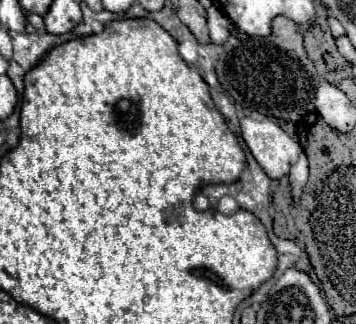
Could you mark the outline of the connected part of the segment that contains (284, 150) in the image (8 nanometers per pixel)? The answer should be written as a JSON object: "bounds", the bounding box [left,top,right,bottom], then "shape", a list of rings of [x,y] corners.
{"bounds":[240,117,302,179],"shape":[[[244,117],[240,127],[250,153],[270,179],[282,179],[298,161],[298,155],[302,153],[300,143],[270,119],[256,121]]]}

